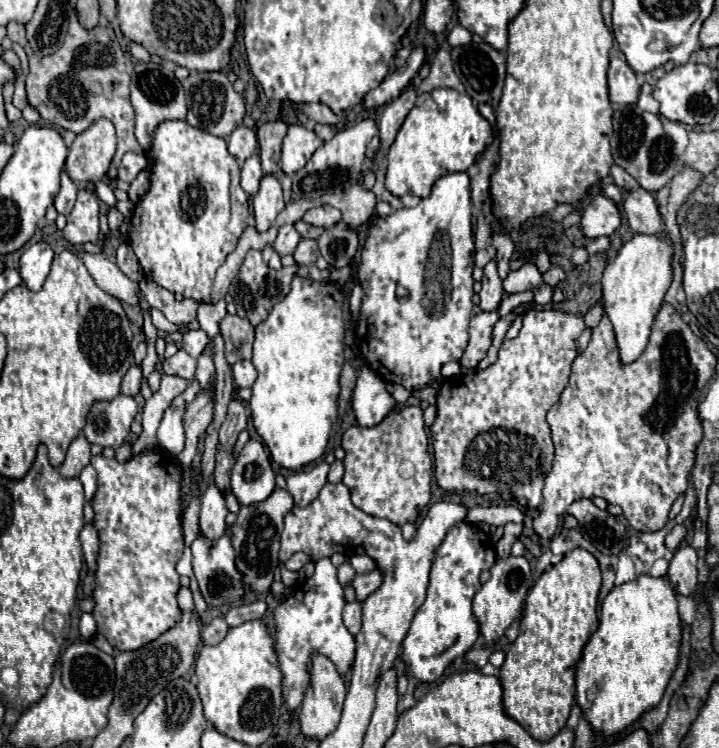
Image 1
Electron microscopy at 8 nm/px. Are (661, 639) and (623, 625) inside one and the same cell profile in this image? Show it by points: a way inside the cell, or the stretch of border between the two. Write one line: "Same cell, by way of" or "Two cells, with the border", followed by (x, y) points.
Same cell, by way of (662, 628), (643, 623)

